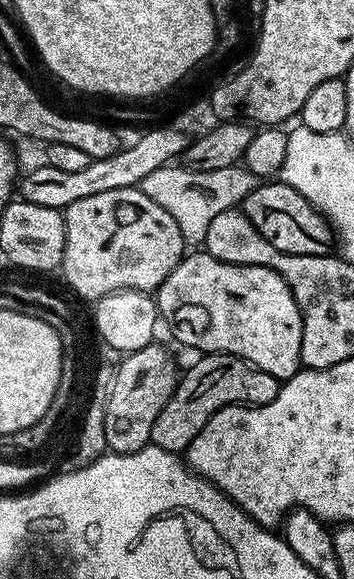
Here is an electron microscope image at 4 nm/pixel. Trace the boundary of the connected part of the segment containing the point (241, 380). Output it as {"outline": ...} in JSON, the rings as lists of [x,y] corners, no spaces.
{"outline":[[[210,353],[199,359],[201,361],[189,367],[185,377],[183,374],[177,380],[166,407],[162,407],[158,419],[154,419],[151,444],[167,453],[183,454],[190,447],[194,435],[198,435],[209,419],[227,405],[269,405],[282,384],[274,375],[266,375],[266,371],[229,353]]]}

